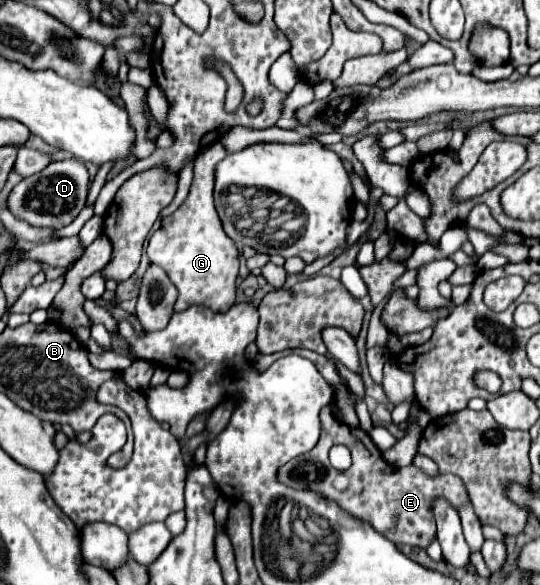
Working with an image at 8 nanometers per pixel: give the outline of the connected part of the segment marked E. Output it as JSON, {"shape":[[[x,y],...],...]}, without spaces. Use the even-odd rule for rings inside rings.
{"shape":[[[331,407],[321,409],[321,437],[317,445],[311,451],[285,463],[279,469],[279,473],[277,473],[277,479],[283,485],[291,489],[321,493],[325,499],[335,501],[353,517],[367,521],[375,531],[383,533],[395,545],[407,543],[407,545],[427,549],[437,539],[437,525],[431,511],[431,501],[447,499],[457,511],[469,501],[465,495],[467,489],[463,481],[455,475],[427,477],[415,465],[409,465],[409,467],[389,465],[383,459],[377,445],[371,441],[371,437],[363,429],[349,427],[343,421],[339,421],[331,413]],[[337,443],[349,447],[353,455],[353,465],[347,471],[337,471],[329,463],[329,457],[327,457],[329,449]]]}

